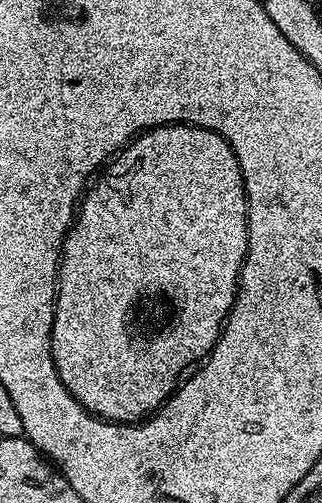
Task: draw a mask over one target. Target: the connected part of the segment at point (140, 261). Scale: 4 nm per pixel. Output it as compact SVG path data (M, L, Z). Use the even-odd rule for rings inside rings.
M170 123L166 127L151 127L131 139L109 160L105 170L89 184L80 200L74 224L70 226L66 240L62 243L62 262L58 265L58 295L54 299L50 348L56 373L60 381L64 381L68 393L76 397L84 410L91 411L99 419L106 419L110 423L140 423L155 414L178 390L180 380L187 374L186 366L205 360L213 343L221 335L226 318L230 316L234 298L238 296L238 276L241 275L242 263L246 260L247 245L246 186L242 184L240 165L224 137L203 127Z

